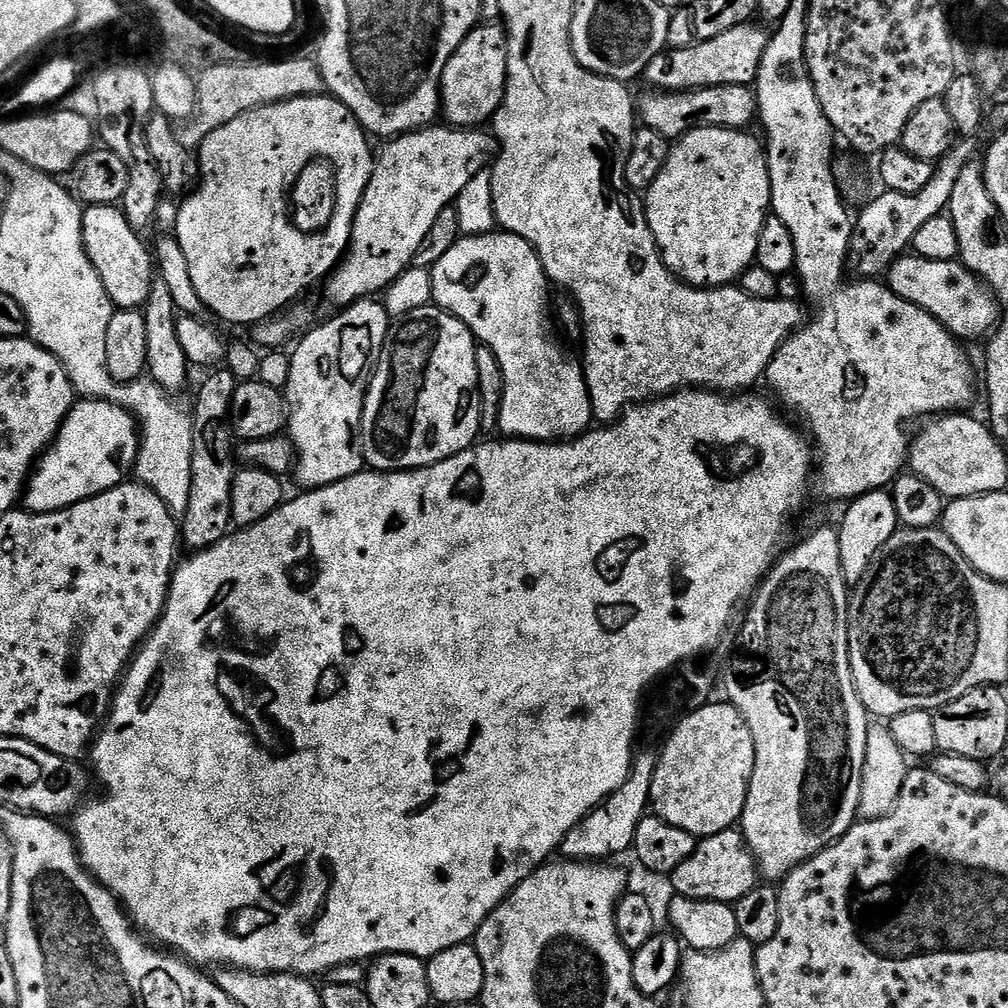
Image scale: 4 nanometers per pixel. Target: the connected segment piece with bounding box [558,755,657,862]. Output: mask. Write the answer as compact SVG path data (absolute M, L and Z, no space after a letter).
M637 755L632 762L632 773L626 778L624 785L593 808L578 827L570 830L570 834L566 834L558 849L559 855L581 862L604 862L612 858L608 856L620 856L624 851L629 851L638 830L638 822L642 822L650 808L656 761L655 755Z

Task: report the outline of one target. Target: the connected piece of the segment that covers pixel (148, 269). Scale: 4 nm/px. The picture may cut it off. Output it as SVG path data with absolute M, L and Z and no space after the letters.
M94 204L84 214L84 248L90 262L102 278L102 286L117 309L143 309L148 303L158 272L149 245L126 222L123 211L111 204Z

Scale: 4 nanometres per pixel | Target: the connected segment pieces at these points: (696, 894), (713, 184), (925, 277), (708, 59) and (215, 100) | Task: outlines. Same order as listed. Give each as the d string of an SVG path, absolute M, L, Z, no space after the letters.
M730 827L725 832L703 837L697 843L694 854L670 873L672 892L695 900L713 900L735 905L750 890L758 887L756 859L744 840L743 831Z
M696 128L687 132L671 145L662 174L654 178L643 197L644 213L664 265L695 288L735 285L755 261L758 236L772 207L772 183L765 145L748 134L735 128Z
M915 254L899 256L888 267L886 283L898 298L926 310L945 330L961 341L987 337L998 323L996 297L975 274L955 260L931 260Z
M749 22L734 26L734 30L726 30L726 34L718 34L718 38L702 40L685 48L665 50L653 58L650 66L646 66L643 83L648 83L649 89L665 92L686 92L690 88L713 88L723 84L755 85L769 39L769 29Z
M284 60L281 64L214 64L203 69L204 73L198 76L199 105L194 119L187 125L188 129L180 132L180 141L188 148L199 149L200 144L218 126L238 118L252 108L259 108L262 104L275 104L278 100L290 100L296 96L314 96L321 91L322 81L320 69L315 63L308 60Z

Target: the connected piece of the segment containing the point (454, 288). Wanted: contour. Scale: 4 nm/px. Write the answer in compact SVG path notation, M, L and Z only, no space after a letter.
M503 230L478 233L476 236L461 235L442 258L431 268L433 280L432 299L435 307L443 308L457 316L471 330L483 347L494 350L498 366L504 375L504 397L500 411L500 432L505 437L518 440L542 440L563 442L584 435L593 427L590 394L586 386L581 361L564 349L556 337L552 325L554 308L548 301L550 281L544 273L540 255L518 234Z

